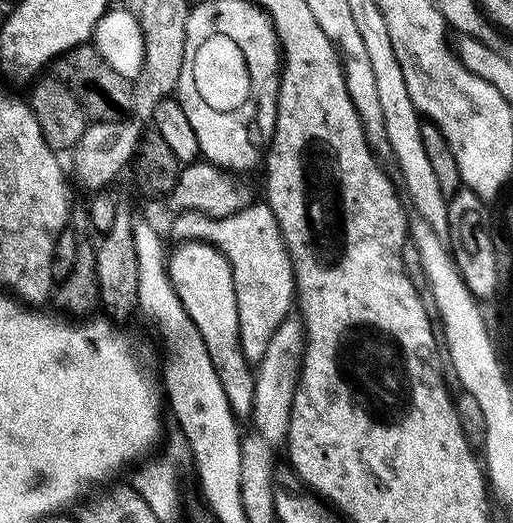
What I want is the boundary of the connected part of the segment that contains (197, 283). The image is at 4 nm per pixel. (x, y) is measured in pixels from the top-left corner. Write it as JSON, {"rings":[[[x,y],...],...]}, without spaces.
{"rings":[[[189,241],[178,246],[180,249],[166,258],[167,271],[172,287],[180,297],[185,311],[204,337],[212,363],[223,381],[231,407],[235,411],[252,404],[254,384],[253,369],[245,350],[239,343],[239,312],[237,295],[231,274],[231,264],[213,245],[202,241]]]}

